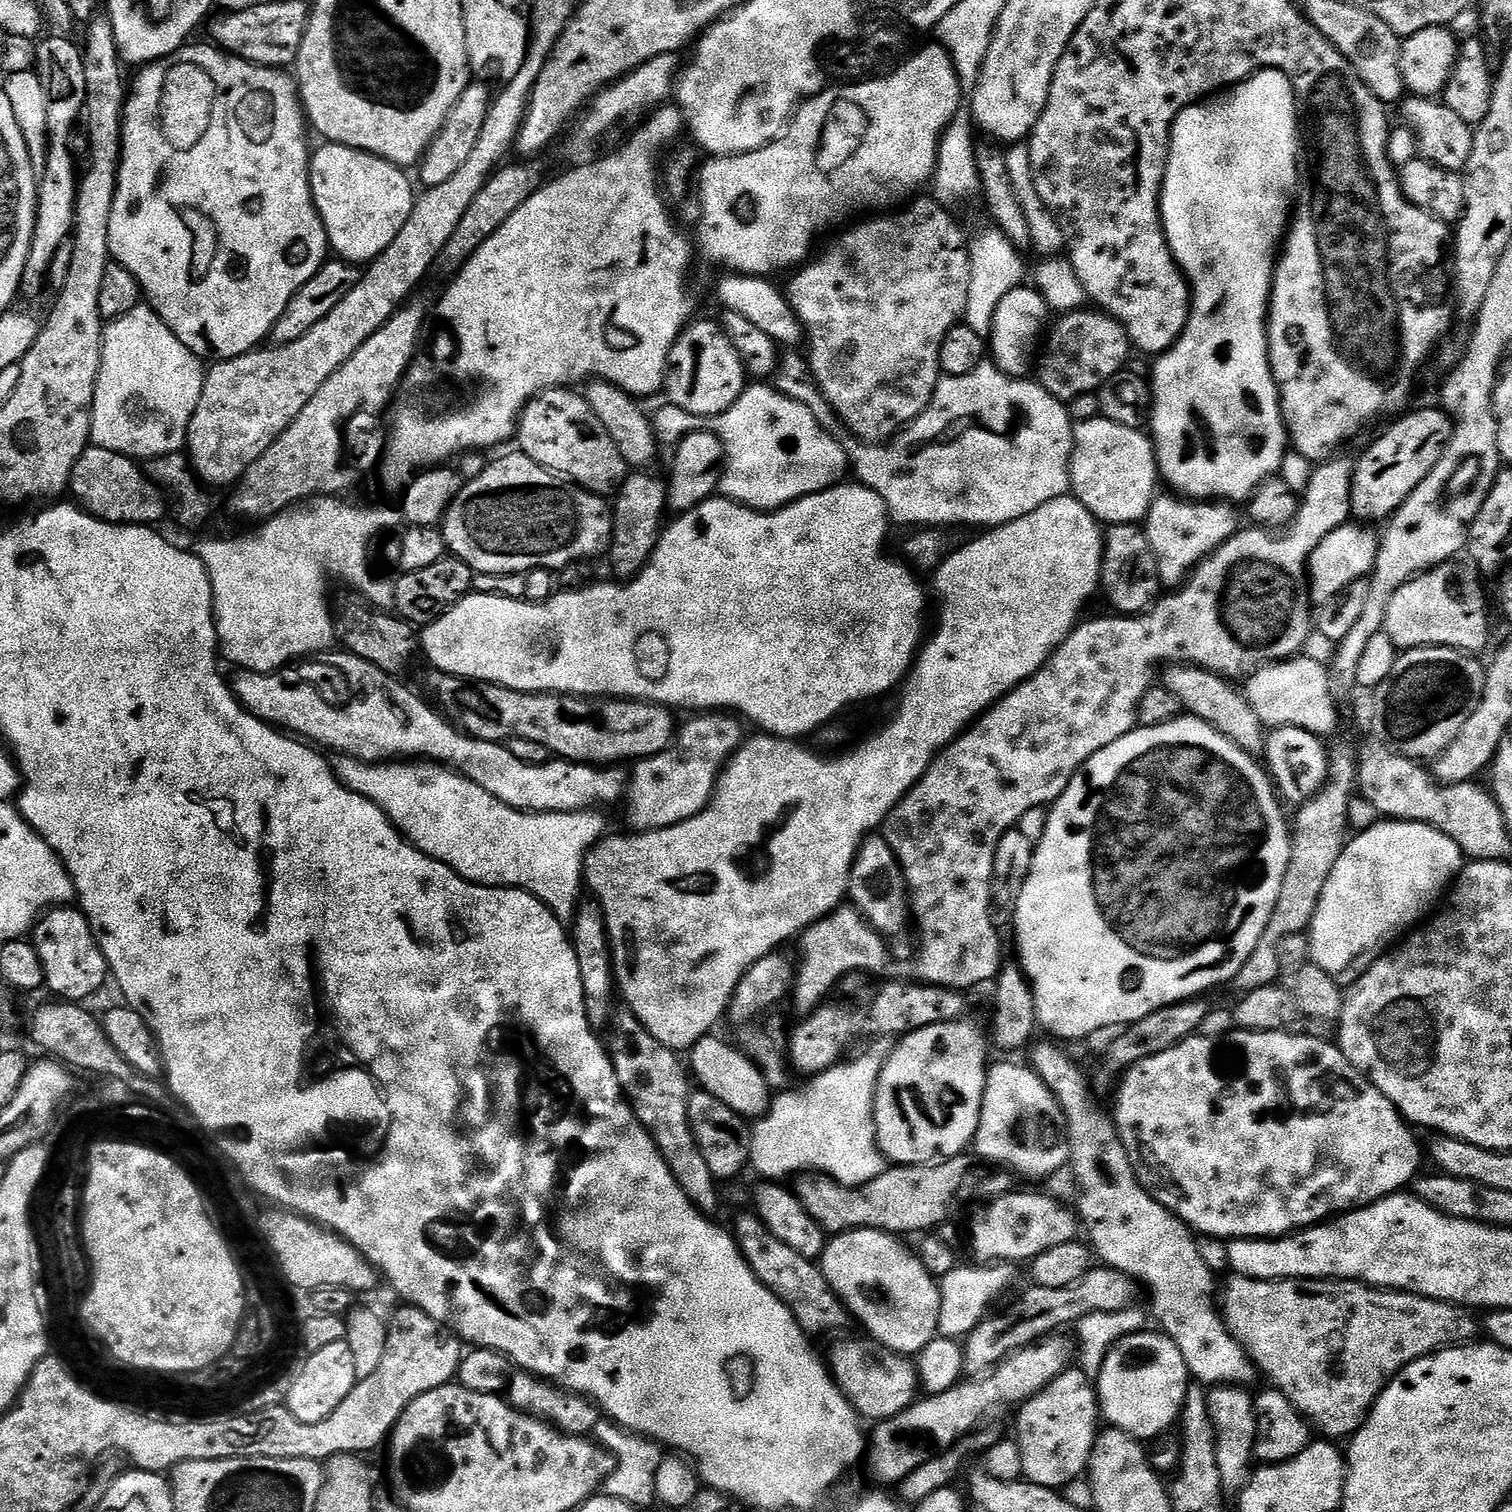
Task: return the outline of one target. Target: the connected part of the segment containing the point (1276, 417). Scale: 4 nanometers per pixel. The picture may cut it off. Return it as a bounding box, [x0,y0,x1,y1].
[1150,68,1302,502]

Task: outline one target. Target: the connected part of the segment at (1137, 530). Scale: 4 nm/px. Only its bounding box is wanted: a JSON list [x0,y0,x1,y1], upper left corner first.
[1100,524,1162,614]

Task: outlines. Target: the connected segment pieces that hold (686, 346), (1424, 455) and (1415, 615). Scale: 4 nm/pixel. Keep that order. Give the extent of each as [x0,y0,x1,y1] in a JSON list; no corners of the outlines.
[[666,320,746,418],[1352,407,1454,522],[1384,562,1488,654]]

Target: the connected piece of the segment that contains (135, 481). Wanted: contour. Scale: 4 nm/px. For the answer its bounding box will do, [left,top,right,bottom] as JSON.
[70,446,166,526]

